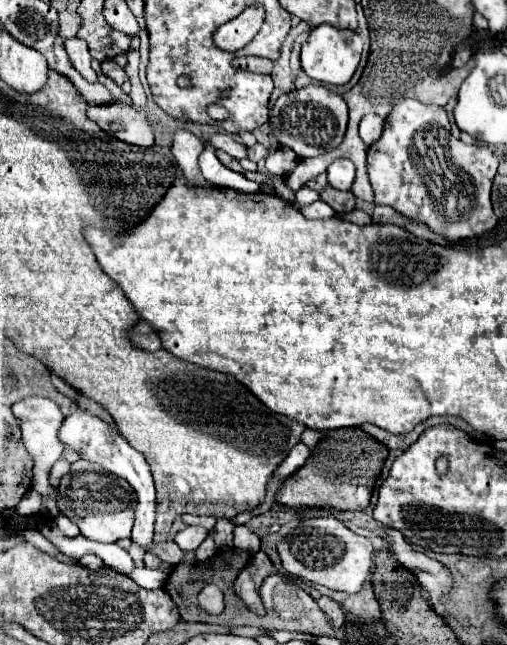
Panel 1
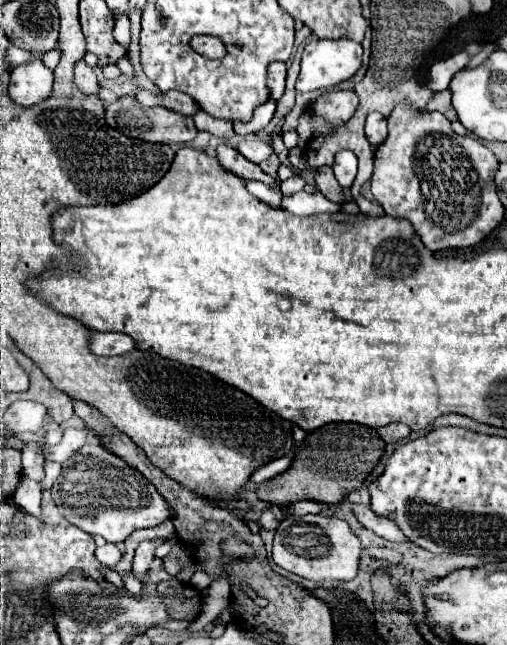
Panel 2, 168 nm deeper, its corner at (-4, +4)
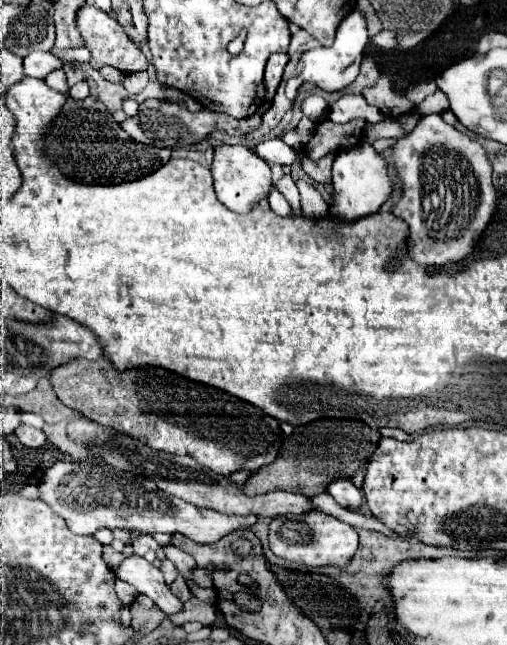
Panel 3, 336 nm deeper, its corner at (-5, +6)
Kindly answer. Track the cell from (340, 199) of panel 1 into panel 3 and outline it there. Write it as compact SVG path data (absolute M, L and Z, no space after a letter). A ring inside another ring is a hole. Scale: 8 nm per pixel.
M329 152L329 156L323 156L319 162L313 162L313 160L309 160L307 156L303 156L301 166L303 166L303 170L305 170L315 182L329 184L329 182L331 182L331 164L333 164L335 156L337 156L337 152Z

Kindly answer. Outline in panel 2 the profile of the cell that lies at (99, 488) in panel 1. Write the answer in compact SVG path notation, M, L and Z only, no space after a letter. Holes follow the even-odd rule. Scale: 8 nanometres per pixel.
M94 446L82 448L62 464L62 472L52 486L52 498L68 522L112 544L124 542L134 530L152 528L170 518L170 506L136 468Z

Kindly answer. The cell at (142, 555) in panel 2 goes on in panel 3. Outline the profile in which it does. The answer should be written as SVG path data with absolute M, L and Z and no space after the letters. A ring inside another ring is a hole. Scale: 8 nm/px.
M135 556L135 558L125 558L115 574L137 588L139 594L149 596L167 616L173 616L183 610L183 602L169 590L169 586L163 580L163 574L159 568L149 564L145 558Z

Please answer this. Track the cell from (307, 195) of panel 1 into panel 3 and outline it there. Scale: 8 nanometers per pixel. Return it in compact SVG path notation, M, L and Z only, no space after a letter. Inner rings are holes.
M305 180L297 182L299 192L301 192L301 210L305 216L309 218L321 218L327 214L327 202L323 200L323 196Z

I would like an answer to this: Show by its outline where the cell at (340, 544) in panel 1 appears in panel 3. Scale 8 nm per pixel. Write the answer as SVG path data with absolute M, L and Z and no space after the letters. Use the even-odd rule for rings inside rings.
M323 512L277 516L269 524L269 548L279 558L307 566L347 566L357 550L357 532L353 526Z

